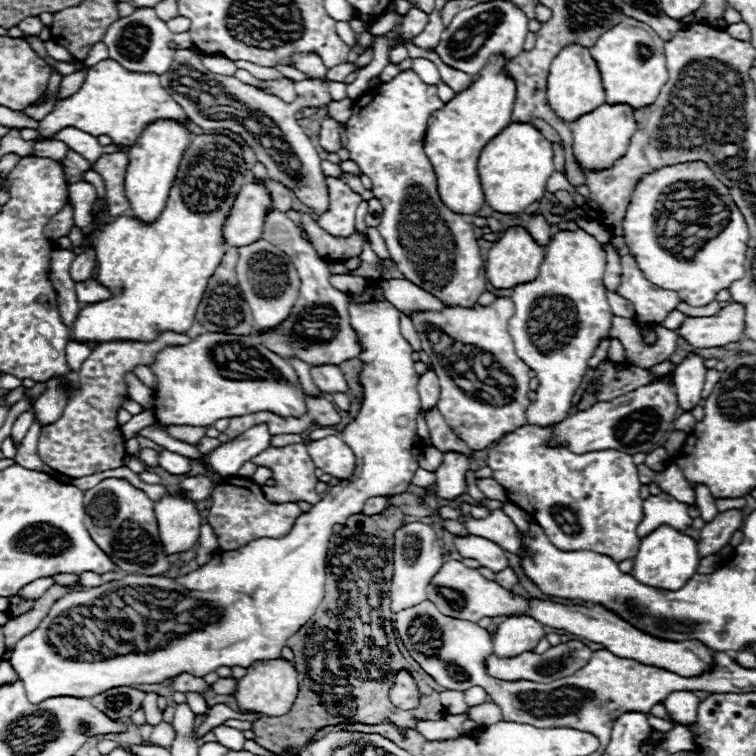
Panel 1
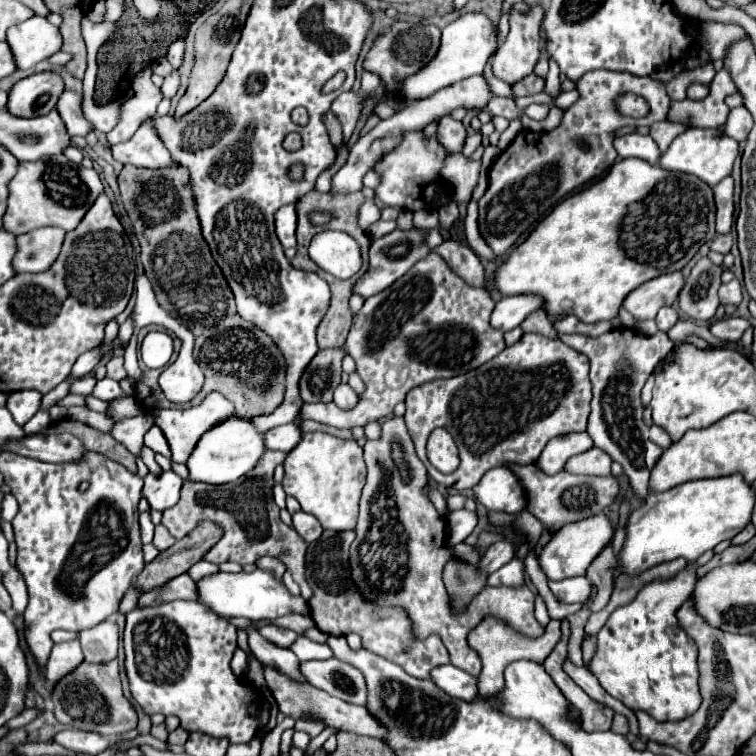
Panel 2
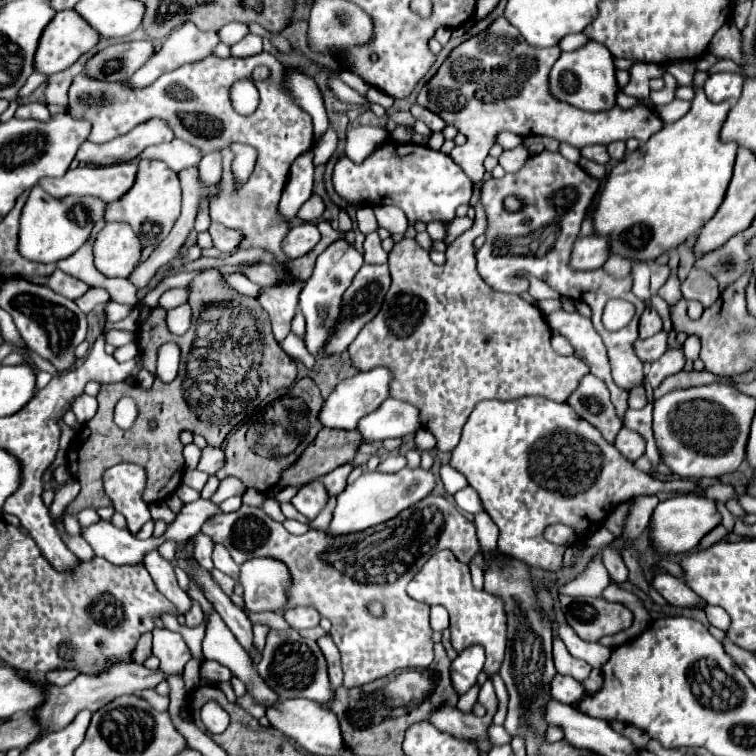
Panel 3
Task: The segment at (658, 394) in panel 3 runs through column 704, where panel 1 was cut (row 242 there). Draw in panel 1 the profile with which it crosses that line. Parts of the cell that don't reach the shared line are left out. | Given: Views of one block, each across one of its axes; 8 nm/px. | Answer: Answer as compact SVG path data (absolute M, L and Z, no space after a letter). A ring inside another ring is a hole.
M368 228L368 238L370 238L370 246L378 254L378 258L390 258L388 250L386 250L386 244L384 244L384 240L382 240L382 236L376 228Z

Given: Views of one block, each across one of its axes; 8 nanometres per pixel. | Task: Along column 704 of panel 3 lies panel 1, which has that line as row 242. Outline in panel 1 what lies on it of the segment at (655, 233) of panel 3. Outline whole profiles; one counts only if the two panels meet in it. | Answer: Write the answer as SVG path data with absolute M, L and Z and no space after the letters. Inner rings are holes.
M206 132L204 136L192 138L180 162L176 182L170 190L166 208L156 222L142 224L136 218L120 216L114 218L114 222L110 222L106 230L94 234L94 244L98 254L96 280L112 292L112 298L86 304L70 328L72 330L70 340L96 342L96 344L116 342L116 340L152 342L158 338L160 332L166 330L184 334L194 324L196 306L202 300L210 274L214 274L214 268L220 264L222 256L226 254L222 226L224 220L228 218L228 212L234 204L238 190L246 184L244 172L246 172L246 162L242 158L242 150L228 136Z

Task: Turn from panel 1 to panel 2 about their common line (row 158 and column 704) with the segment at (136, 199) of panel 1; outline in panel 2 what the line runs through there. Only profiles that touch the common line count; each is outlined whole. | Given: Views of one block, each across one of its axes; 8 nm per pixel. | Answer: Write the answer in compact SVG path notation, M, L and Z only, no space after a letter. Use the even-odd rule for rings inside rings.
M690 128L670 144L666 154L660 156L660 166L664 166L666 170L696 174L700 180L708 182L710 186L716 186L722 178L730 176L736 156L738 156L738 142L728 138L722 130Z

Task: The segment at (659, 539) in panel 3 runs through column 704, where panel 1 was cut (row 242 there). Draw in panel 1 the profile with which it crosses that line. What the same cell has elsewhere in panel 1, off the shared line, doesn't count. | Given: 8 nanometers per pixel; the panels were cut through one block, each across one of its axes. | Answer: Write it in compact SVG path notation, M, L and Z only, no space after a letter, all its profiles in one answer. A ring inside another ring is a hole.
M512 226L512 228L508 228L502 234L502 238L488 252L488 258L486 258L486 278L498 290L500 288L514 288L518 284L532 282L538 276L542 260L544 260L544 248L538 246L524 228Z

